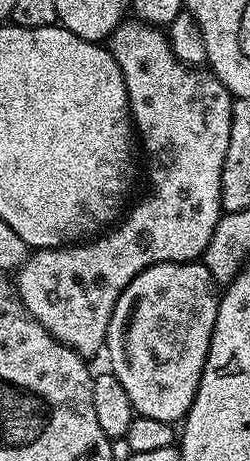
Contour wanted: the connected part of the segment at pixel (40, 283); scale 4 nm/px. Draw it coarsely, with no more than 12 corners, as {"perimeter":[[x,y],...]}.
{"perimeter":[[127,18],[124,73],[154,192],[93,241],[35,250],[26,312],[83,357],[154,263],[201,260],[234,108],[165,30]]}

